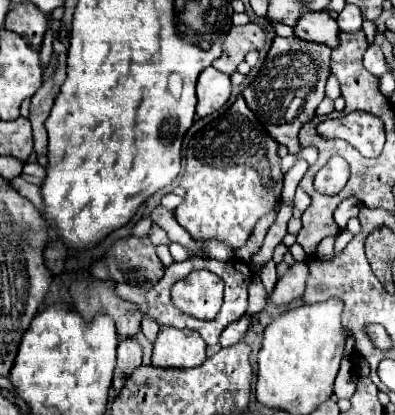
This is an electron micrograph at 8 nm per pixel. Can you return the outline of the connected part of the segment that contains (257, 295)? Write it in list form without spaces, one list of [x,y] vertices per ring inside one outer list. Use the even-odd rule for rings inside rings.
[[[254,278],[252,280],[252,286],[248,288],[248,314],[256,314],[260,312],[268,302],[268,294],[264,290],[264,286],[260,286],[260,280]]]

